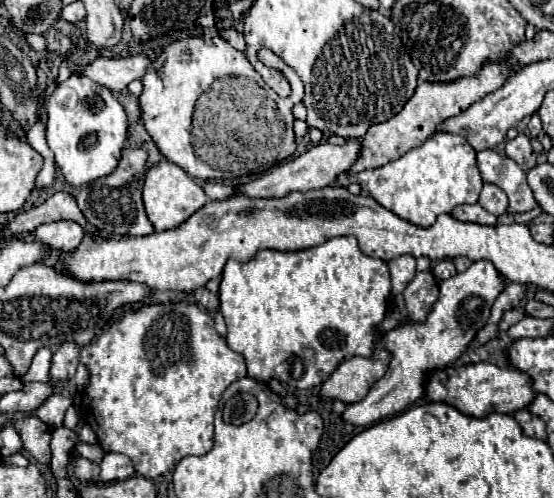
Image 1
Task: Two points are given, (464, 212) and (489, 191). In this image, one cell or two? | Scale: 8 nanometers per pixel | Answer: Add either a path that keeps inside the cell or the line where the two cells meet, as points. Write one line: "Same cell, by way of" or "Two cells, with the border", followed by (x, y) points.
Two cells, with the border (478, 202), (484, 209), (486, 209), (486, 211), (488, 211), (488, 213), (492, 213), (492, 215), (495, 215), (497, 218)

